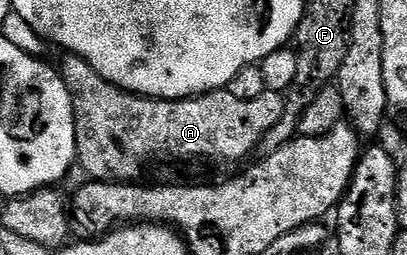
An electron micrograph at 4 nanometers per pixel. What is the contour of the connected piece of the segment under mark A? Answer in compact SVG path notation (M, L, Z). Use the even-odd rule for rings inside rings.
M72 54L64 57L66 60L59 64L59 71L63 82L67 86L67 90L71 94L71 102L73 103L73 117L75 118L75 138L77 139L77 155L76 163L81 164L81 168L86 172L89 180L108 181L112 178L117 182L133 182L138 179L137 176L141 172L144 164L149 164L152 160L245 160L254 151L258 151L262 138L269 133L275 125L280 122L285 113L286 97L279 92L265 91L259 94L259 98L235 98L235 94L231 94L227 90L218 90L216 92L204 92L202 96L188 96L185 100L157 100L153 96L134 96L131 92L124 92L122 88L117 88L113 84L109 84L101 77L87 61Z

